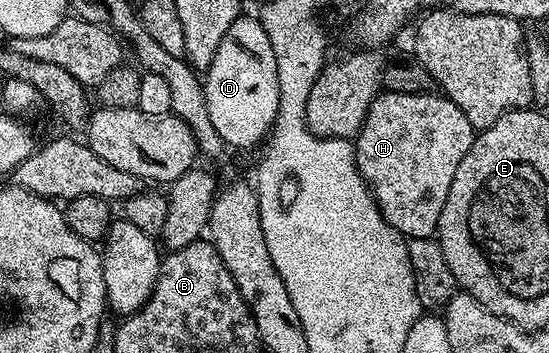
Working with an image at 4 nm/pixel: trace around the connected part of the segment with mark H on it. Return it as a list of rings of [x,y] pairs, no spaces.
[[[382,90],[378,94],[376,101],[369,106],[367,117],[361,126],[361,132],[355,136],[355,150],[357,152],[357,168],[359,173],[365,178],[369,185],[369,191],[373,194],[377,208],[381,210],[381,216],[394,227],[401,235],[409,239],[428,239],[436,236],[439,217],[443,213],[443,205],[447,201],[447,193],[451,193],[451,181],[455,181],[455,169],[459,169],[459,161],[467,157],[467,149],[471,149],[475,138],[475,128],[467,117],[463,117],[463,109],[455,105],[450,99],[445,98],[441,93],[399,93],[398,91]]]

